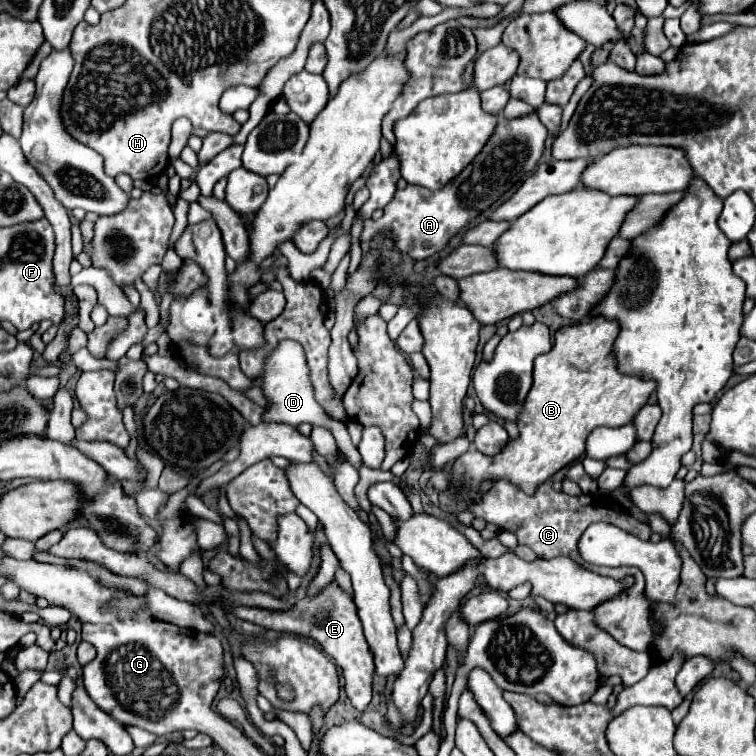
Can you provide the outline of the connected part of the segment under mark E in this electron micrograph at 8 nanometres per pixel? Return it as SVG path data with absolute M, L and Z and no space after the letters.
M328 583L322 591L318 591L314 597L304 597L294 603L290 609L262 609L262 607L244 607L244 605L226 605L226 613L256 623L264 629L272 629L278 633L294 633L302 637L314 639L324 653L334 661L336 667L340 667L340 675L344 679L344 691L350 699L350 703L358 709L364 711L370 701L372 701L372 681L374 673L373 656L369 650L367 641L364 641L362 633L362 623L356 613L356 605L352 597L338 585L338 583Z

